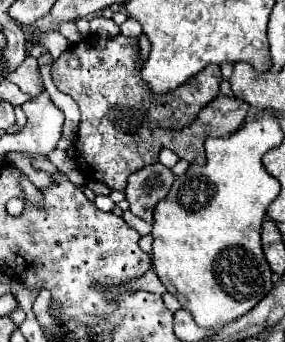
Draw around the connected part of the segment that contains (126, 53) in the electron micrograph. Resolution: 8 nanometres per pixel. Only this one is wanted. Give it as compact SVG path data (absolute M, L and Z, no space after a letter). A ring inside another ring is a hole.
M86 35L80 43L70 45L52 65L52 79L54 85L70 95L82 113L78 133L76 133L76 165L78 171L88 179L88 181L100 181L106 183L110 189L124 189L128 175L134 171L156 163L158 161L158 147L152 141L152 131L158 127L164 129L180 130L186 125L190 125L202 105L208 105L216 95L218 95L218 85L220 85L220 67L218 65L208 65L198 73L198 77L186 81L186 85L180 85L174 89L174 93L150 93L150 87L142 81L140 75L140 57L138 57L138 39L136 37L126 37L126 35L114 35L114 37L100 37L100 35Z

